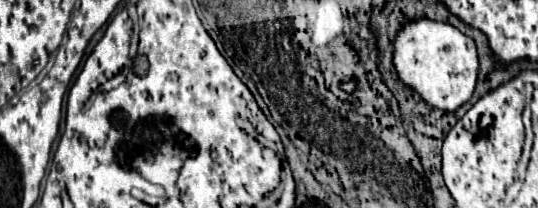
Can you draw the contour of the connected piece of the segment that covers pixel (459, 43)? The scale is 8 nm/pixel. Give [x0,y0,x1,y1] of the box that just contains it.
[392,18,478,112]

